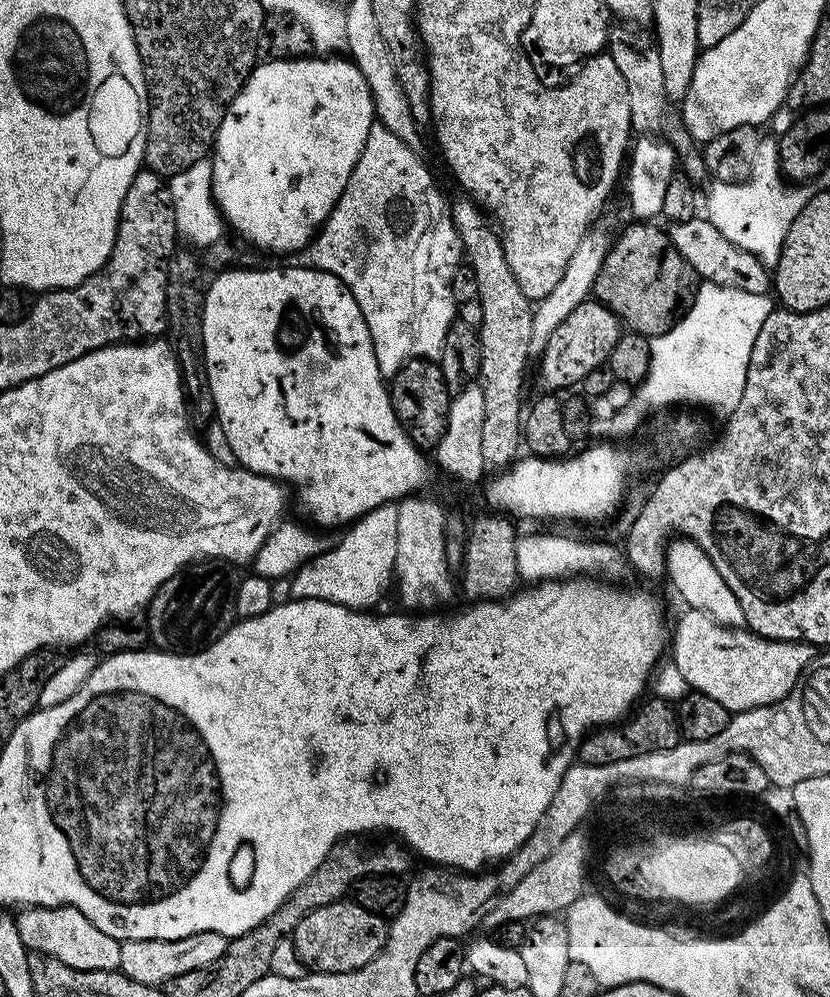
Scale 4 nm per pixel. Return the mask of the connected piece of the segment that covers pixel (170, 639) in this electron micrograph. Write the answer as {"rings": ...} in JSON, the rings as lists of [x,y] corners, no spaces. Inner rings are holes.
{"rings":[[[193,562],[181,572],[175,572],[166,582],[162,582],[159,590],[153,594],[146,605],[146,619],[148,622],[148,639],[161,652],[179,652],[191,654],[203,652],[208,645],[228,633],[237,619],[234,610],[236,590],[233,581],[227,580],[212,562]]]}

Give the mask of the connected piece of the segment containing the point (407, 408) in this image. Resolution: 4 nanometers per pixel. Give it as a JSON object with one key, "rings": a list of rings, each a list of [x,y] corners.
{"rings":[[[407,360],[390,380],[394,414],[406,434],[421,450],[435,449],[448,421],[450,389],[436,360]]]}

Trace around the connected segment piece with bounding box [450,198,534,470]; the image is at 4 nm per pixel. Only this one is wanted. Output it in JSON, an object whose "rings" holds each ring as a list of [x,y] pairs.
{"rings":[[[471,198],[463,199],[453,199],[450,207],[467,267],[476,275],[478,298],[482,298],[482,322],[478,329],[482,350],[478,383],[486,414],[482,418],[482,458],[489,469],[503,470],[522,452],[522,413],[526,408],[524,371],[528,368],[528,356],[533,355],[530,330],[534,304],[522,294],[522,286],[518,286],[514,274],[510,274],[504,241],[485,209]]]}

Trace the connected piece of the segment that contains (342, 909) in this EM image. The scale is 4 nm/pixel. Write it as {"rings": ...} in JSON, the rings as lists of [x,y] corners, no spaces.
{"rings":[[[345,898],[326,906],[318,906],[318,910],[310,910],[310,914],[298,922],[290,939],[294,950],[298,950],[298,958],[304,963],[305,969],[342,974],[366,966],[383,950],[388,940],[388,926],[389,921],[385,917]]]}

